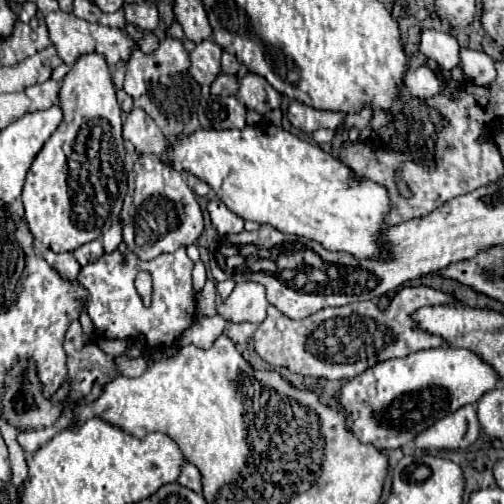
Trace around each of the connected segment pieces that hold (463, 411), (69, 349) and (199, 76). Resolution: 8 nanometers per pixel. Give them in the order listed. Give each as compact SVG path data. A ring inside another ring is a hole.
M475 405L461 407L459 411L439 419L415 437L415 447L419 449L465 449L479 437L479 419L475 415Z
M73 321L65 335L65 353L69 367L69 381L73 387L69 395L81 399L91 391L93 385L103 385L117 371L111 363L111 357L103 353L83 331L79 321Z
M205 39L201 41L195 51L191 53L191 67L189 67L189 75L199 83L199 85L211 85L215 81L215 77L221 73L221 47L211 41Z

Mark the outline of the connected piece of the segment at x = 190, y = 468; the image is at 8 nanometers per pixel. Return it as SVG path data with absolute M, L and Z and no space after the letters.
M185 463L183 473L179 477L179 483L183 487L195 491L195 493L201 493L201 489L203 489L203 485L201 485L201 473L199 473L199 469L193 463Z

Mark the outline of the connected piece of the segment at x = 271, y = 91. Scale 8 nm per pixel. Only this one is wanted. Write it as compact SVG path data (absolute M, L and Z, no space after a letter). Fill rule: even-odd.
M249 73L241 79L239 101L247 109L267 113L280 107L282 95L277 92L261 75ZM277 100L279 101L277 101Z

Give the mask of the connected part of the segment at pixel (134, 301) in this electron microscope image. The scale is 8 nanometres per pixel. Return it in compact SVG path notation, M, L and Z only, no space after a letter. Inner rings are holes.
M179 247L173 253L165 253L155 257L153 261L141 261L137 255L127 253L121 255L119 251L105 253L101 259L85 265L79 271L79 283L89 291L89 301L87 301L87 313L95 325L95 329L105 337L105 339L137 339L137 337L147 337L149 347L165 347L173 345L179 335L191 327L195 321L195 291L191 285L191 271L193 271L193 261L187 257L185 247ZM137 271L149 271L153 275L153 303L151 307L143 307L139 293L135 291L135 277Z

